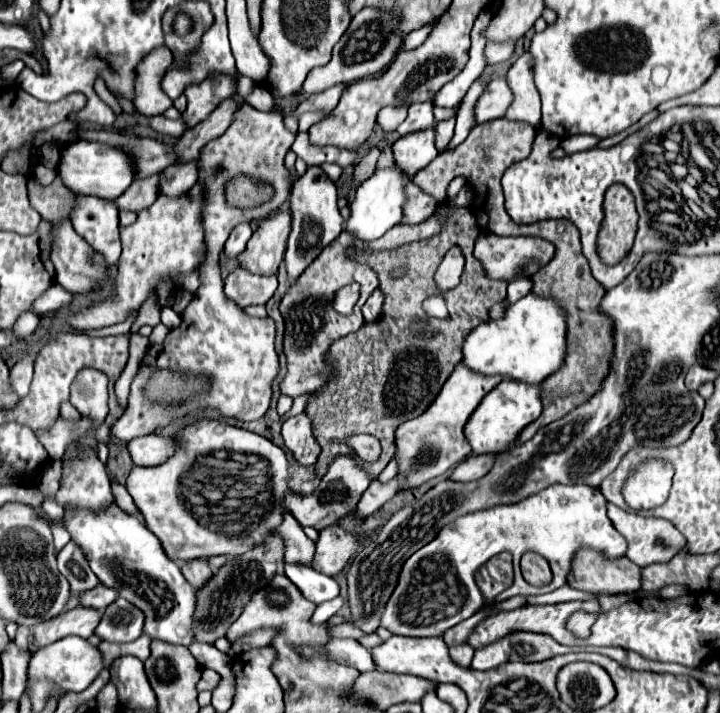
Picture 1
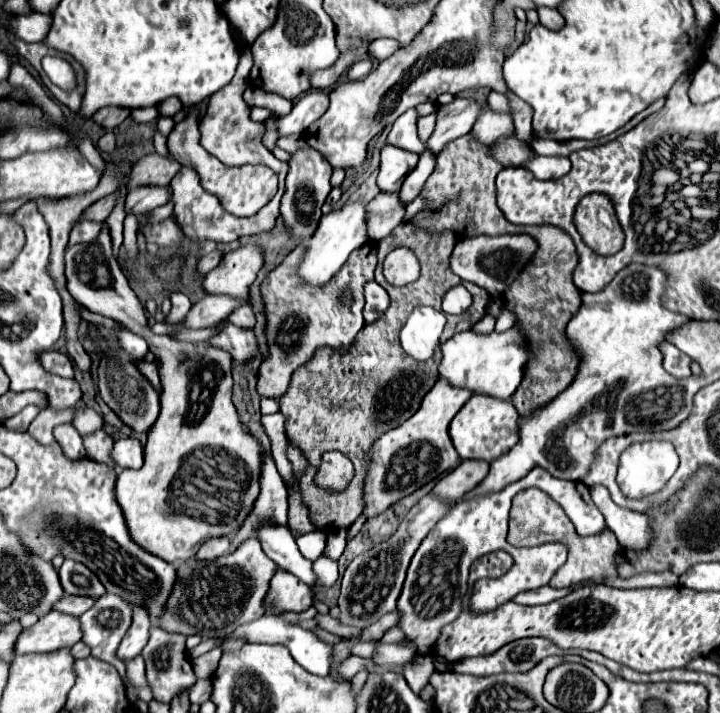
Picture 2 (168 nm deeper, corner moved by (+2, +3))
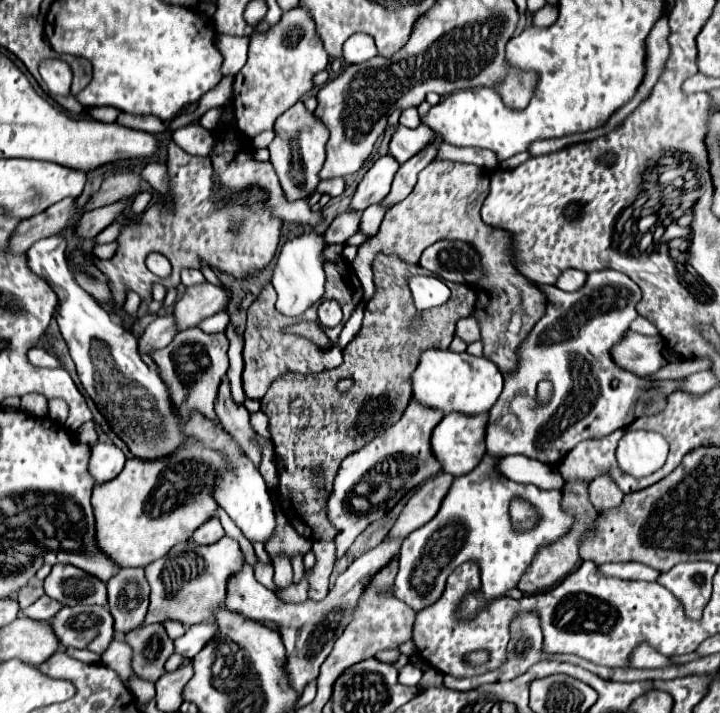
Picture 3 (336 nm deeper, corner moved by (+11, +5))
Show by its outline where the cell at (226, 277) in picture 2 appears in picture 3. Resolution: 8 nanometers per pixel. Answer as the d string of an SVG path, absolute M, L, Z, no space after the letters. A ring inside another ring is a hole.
M199 283L187 287L181 301L175 303L175 317L179 317L179 329L197 327L199 319L211 317L217 311L225 309L231 299L231 291L217 287L213 283Z

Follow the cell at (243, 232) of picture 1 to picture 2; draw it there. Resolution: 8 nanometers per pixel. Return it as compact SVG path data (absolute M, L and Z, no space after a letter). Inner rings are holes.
M216 251L214 255L202 255L202 257L198 257L198 263L196 263L196 273L204 275L204 273L212 271L212 269L220 263L220 259L222 259L222 255L220 255L218 251Z

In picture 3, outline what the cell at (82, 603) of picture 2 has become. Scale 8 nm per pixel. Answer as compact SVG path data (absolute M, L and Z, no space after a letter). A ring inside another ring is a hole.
M43 595L33 605L29 605L23 613L37 621L51 621L61 611L61 607L63 607L63 603L57 603L55 599L49 599L47 595Z

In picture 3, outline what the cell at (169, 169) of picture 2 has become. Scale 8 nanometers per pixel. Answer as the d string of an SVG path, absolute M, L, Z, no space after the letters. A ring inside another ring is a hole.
M133 171L113 173L103 181L101 189L93 195L87 209L95 209L95 207L103 207L107 203L115 203L119 199L135 197L141 191L143 183L145 183L145 179L139 173L133 173Z

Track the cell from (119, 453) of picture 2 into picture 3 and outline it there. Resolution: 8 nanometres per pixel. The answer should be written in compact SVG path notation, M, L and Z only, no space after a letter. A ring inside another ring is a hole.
M97 443L91 447L91 461L89 461L89 471L95 477L97 483L111 481L117 477L125 465L125 453L115 447L113 443Z

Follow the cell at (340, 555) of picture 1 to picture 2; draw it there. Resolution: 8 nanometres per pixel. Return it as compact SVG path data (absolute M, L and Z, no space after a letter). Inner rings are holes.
M326 555L314 561L312 571L316 573L316 585L322 585L322 587L332 587L338 579L338 563L328 559Z

